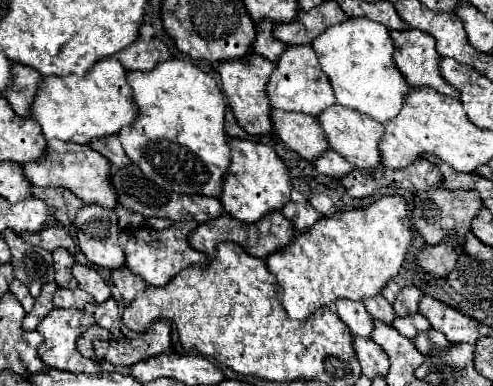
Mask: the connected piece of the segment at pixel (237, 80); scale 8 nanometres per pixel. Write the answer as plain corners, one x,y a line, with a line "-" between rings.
254,54
246,64
238,64
238,60
230,60
230,64
220,64
218,74
222,78
222,92
228,98
228,104
240,124
248,134
252,136
266,136
272,132
272,106
266,92
266,84
270,80
270,74
274,72
276,64

